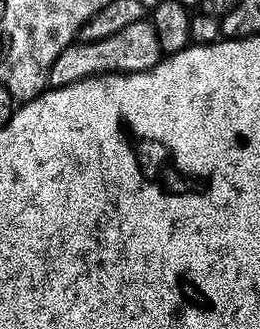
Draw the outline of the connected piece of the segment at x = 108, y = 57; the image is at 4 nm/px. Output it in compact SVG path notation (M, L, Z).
M144 19L117 31L117 35L109 35L109 39L76 40L65 47L65 51L53 59L47 83L52 89L60 89L84 81L86 77L102 77L109 73L143 73L152 69L164 56L161 43L157 43L157 31L151 26L150 20Z

